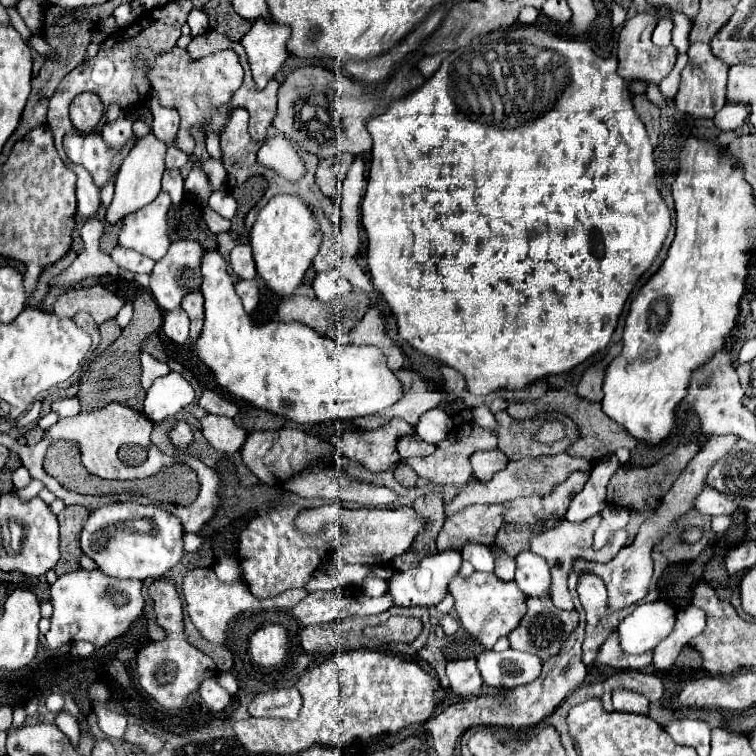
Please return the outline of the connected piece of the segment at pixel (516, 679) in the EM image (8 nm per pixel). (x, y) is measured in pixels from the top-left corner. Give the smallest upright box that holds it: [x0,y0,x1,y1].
[477,650,541,688]

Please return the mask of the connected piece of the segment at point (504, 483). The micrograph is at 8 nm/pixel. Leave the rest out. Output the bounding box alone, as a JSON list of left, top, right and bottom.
[445,454,591,514]

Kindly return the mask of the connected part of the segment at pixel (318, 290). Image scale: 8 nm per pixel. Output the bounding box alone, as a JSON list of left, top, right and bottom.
[313,270,351,302]

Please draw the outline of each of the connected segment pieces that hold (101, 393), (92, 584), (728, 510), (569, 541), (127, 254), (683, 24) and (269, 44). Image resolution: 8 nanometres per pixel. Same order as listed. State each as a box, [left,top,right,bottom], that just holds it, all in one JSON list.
[[77,290,163,412],[45,570,145,652],[695,486,737,516],[531,516,627,610],[111,246,155,272],[673,12,691,50],[241,18,291,88]]

